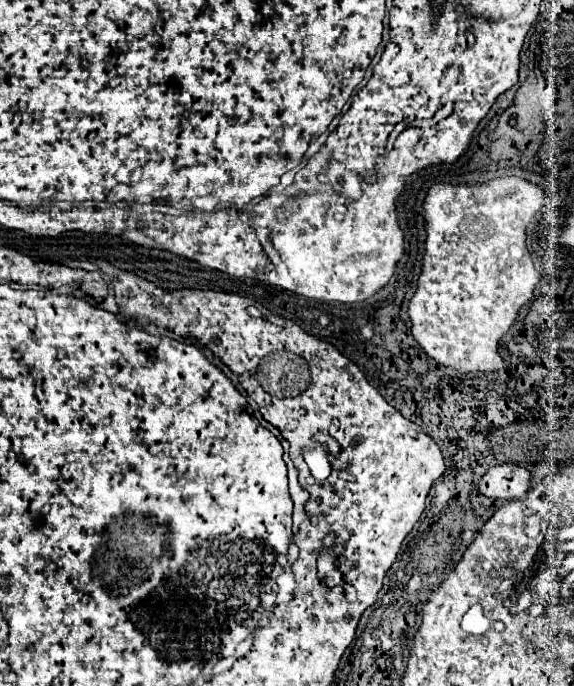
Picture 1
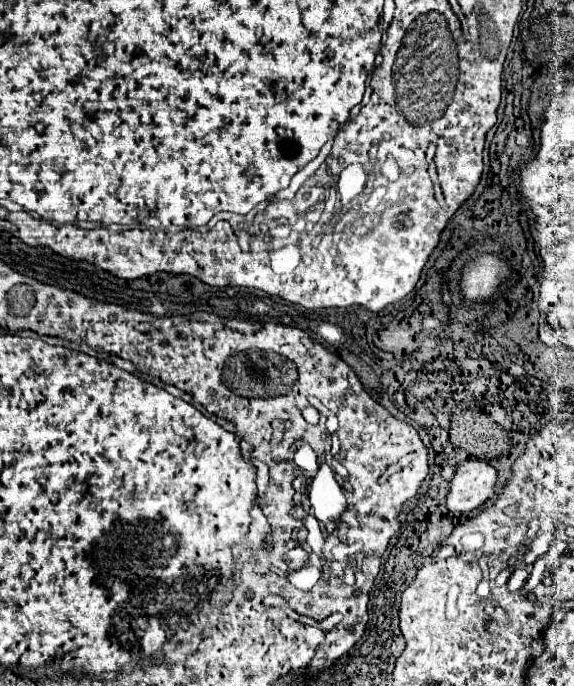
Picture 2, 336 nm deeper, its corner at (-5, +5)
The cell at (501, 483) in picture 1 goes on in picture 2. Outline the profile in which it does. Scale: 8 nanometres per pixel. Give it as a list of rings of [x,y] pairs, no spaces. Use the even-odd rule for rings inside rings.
[[[465,460],[457,466],[447,494],[447,508],[471,512],[485,504],[497,488],[497,470],[483,460]]]

